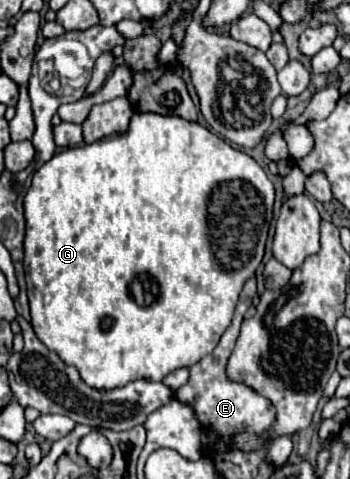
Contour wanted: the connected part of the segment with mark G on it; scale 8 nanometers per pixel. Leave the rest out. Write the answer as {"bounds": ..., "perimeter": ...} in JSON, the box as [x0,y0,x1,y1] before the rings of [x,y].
{"bounds":[23,114,275,388],"perimeter":[[[141,114],[131,118],[127,132],[97,140],[93,144],[61,150],[53,160],[45,162],[35,174],[31,188],[23,198],[25,210],[25,280],[31,308],[31,326],[37,338],[61,360],[77,368],[81,380],[91,388],[119,388],[133,380],[163,380],[169,372],[193,366],[203,356],[213,352],[221,334],[229,328],[233,310],[243,284],[255,274],[261,264],[269,222],[273,216],[275,188],[265,170],[245,152],[233,150],[223,138],[213,136],[197,122],[187,122],[179,116]]]}

